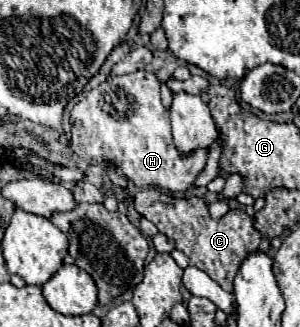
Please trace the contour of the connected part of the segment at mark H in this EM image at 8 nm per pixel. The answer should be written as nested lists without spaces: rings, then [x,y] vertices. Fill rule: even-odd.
[[[137,71],[129,75],[121,75],[119,79],[107,79],[99,87],[91,89],[83,99],[79,99],[71,109],[71,149],[91,165],[97,165],[105,159],[113,161],[117,169],[133,181],[137,187],[161,187],[171,193],[187,191],[193,187],[195,177],[203,171],[207,161],[207,151],[199,149],[191,153],[191,157],[179,157],[169,125],[169,113],[161,105],[159,95],[161,83],[151,71]]]

